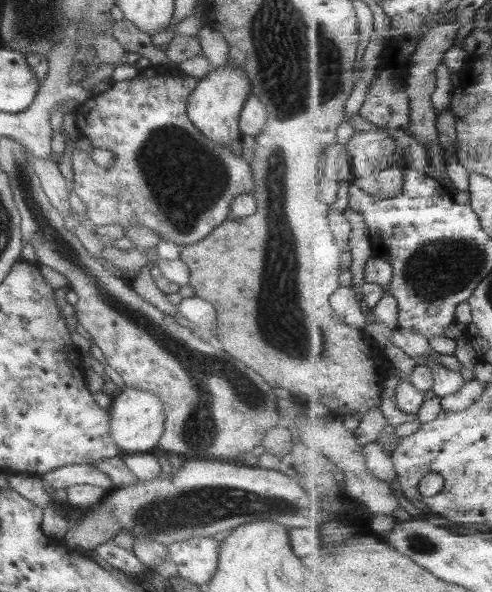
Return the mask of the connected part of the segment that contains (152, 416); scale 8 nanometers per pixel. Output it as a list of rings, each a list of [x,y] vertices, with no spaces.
[[[126,387],[110,402],[107,408],[109,418],[109,435],[119,455],[135,453],[135,451],[155,451],[159,436],[163,433],[163,405],[157,395]]]

